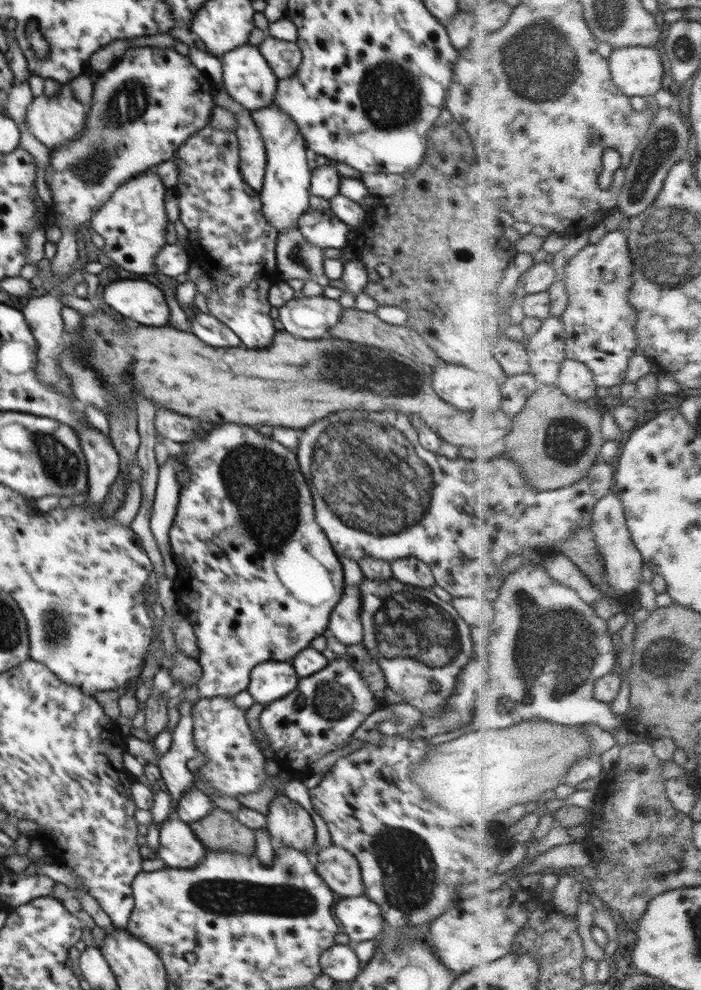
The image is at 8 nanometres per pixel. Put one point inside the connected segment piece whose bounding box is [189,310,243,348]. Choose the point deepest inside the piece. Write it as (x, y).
(208, 329)

